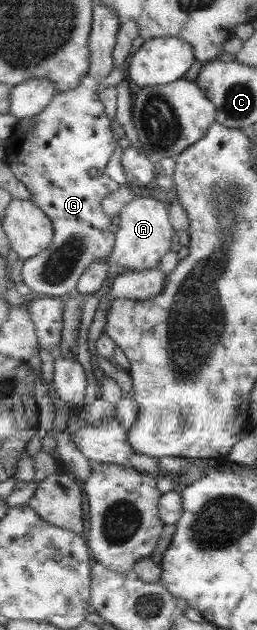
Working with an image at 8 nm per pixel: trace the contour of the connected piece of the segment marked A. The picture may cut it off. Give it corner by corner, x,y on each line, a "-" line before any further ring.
142,190
136,200
128,203
122,209
117,225
119,228
116,232
115,247
109,260
113,266
121,266
123,272
158,268
160,260
170,252
172,236
176,234
163,197
148,190

